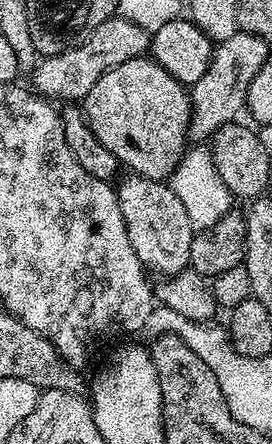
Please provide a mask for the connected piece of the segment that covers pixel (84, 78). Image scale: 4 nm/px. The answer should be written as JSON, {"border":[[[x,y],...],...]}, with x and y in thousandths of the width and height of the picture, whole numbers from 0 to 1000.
{"border":[[[415,36],[393,41],[324,86],[324,92],[287,99],[224,122],[180,122],[151,128],[114,160],[114,191],[129,209],[180,223],[250,221],[235,225],[305,225],[346,198],[346,187],[404,153],[434,144],[463,144],[463,135],[533,128],[551,113],[551,72],[537,63],[507,63],[478,45]]]}

